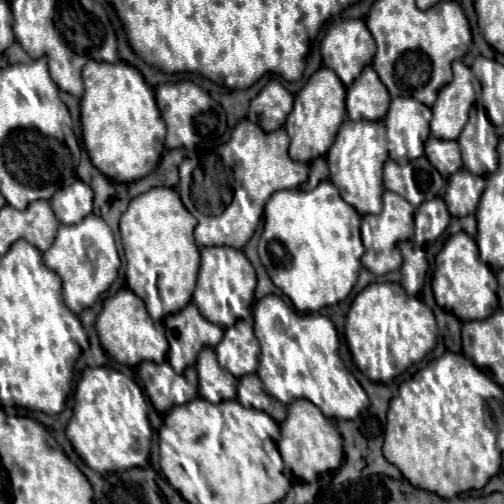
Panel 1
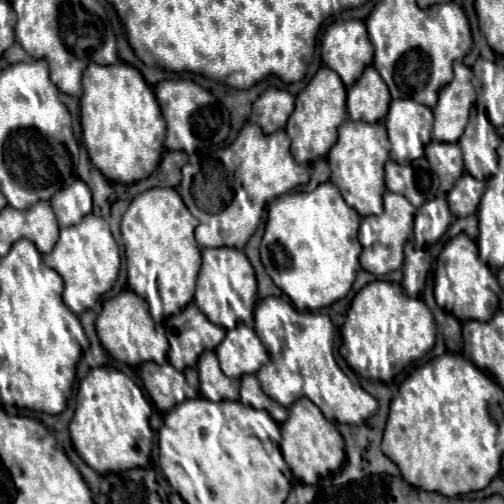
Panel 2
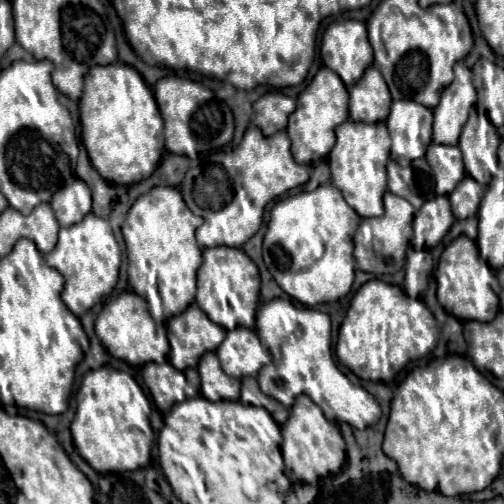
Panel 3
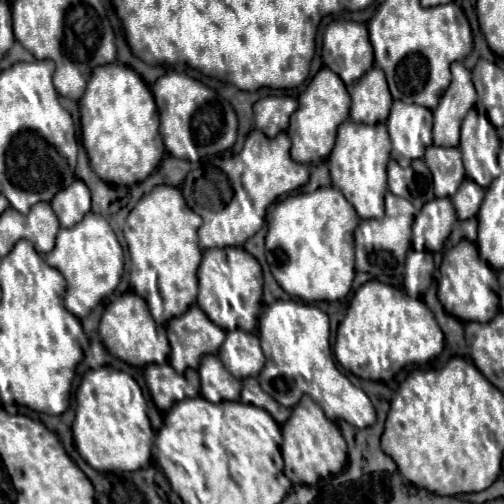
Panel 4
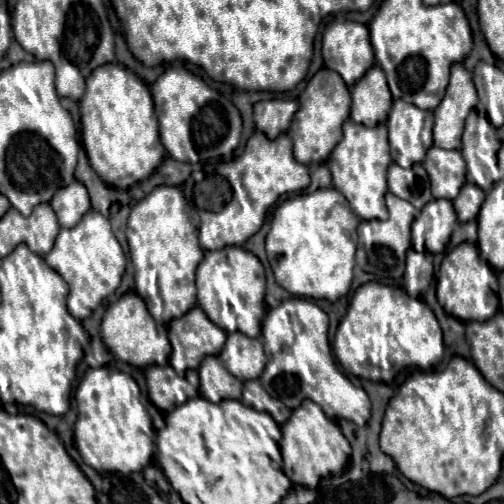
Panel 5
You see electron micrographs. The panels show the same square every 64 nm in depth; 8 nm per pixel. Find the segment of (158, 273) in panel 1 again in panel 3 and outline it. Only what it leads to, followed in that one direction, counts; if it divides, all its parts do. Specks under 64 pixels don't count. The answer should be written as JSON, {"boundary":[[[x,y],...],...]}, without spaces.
{"boundary":[[[156,186],[148,194],[142,194],[130,212],[126,214],[126,220],[122,224],[122,234],[126,240],[126,252],[128,252],[128,284],[134,288],[138,296],[142,296],[148,302],[148,310],[153,320],[164,322],[188,308],[188,304],[194,302],[196,296],[196,272],[202,264],[202,250],[196,244],[196,228],[202,226],[203,218],[190,212],[190,208],[184,204],[182,195],[172,186]]]}

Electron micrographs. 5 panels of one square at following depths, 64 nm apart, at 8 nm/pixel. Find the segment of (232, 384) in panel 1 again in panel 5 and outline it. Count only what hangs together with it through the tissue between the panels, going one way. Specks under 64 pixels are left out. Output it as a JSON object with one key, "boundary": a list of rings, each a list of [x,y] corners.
{"boundary":[[[206,356],[200,364],[200,394],[210,402],[220,402],[226,398],[242,398],[242,382],[236,380],[220,362],[218,356]]]}

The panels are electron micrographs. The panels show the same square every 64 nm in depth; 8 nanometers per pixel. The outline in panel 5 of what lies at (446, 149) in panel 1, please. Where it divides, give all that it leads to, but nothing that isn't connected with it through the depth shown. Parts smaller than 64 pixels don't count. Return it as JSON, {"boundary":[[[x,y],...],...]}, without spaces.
{"boundary":[[[432,146],[426,152],[424,168],[430,176],[434,198],[454,200],[466,182],[466,162],[458,150]]]}

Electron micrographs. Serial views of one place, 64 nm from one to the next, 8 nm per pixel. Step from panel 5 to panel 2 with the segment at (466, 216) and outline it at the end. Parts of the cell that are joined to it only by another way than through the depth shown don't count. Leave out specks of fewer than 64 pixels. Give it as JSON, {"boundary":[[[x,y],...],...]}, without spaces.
{"boundary":[[[464,172],[464,176],[460,176],[460,180],[456,180],[452,192],[448,192],[450,212],[456,218],[464,218],[464,216],[476,214],[480,198],[484,194],[484,188],[486,188],[486,182],[476,180],[468,172]]]}

